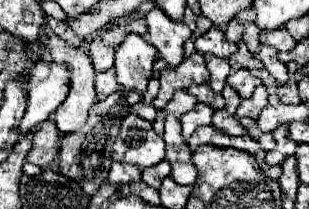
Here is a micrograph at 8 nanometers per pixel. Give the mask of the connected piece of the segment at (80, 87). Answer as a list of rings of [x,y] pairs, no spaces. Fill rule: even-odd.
[[[48,26],[46,28],[46,36],[48,36],[48,48],[50,48],[50,56],[52,60],[56,62],[64,62],[68,64],[70,72],[72,72],[72,84],[70,84],[70,92],[66,96],[66,100],[54,110],[52,114],[52,120],[56,122],[56,128],[62,132],[62,134],[72,134],[72,132],[78,132],[82,128],[82,124],[86,124],[86,116],[88,116],[88,110],[90,106],[96,102],[96,92],[94,92],[94,68],[92,68],[92,60],[86,52],[66,44],[64,40],[60,40]]]

